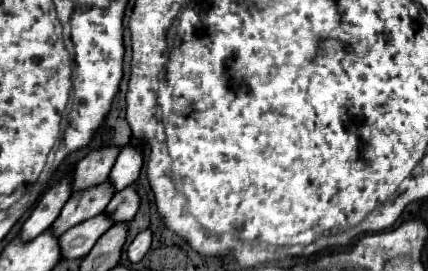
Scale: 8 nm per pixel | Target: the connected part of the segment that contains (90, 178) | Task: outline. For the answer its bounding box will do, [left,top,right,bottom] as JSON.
[72,146,120,192]

